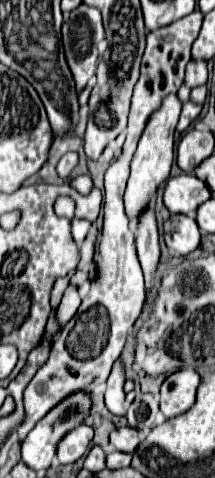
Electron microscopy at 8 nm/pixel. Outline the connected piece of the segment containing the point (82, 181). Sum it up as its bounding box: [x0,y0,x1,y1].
[69,176,93,194]

